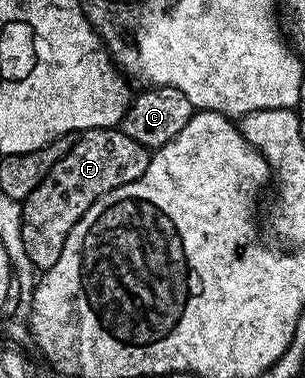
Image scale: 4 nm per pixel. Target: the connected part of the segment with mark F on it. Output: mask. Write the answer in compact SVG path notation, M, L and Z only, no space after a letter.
M109 126L106 128L90 128L77 137L78 140L69 149L63 151L62 157L46 171L45 176L25 200L21 201L22 205L22 230L24 250L27 251L28 258L34 264L35 269L45 270L51 268L60 258L60 250L76 222L104 194L124 186L128 182L136 182L144 170L148 170L151 149L145 148L140 142L136 142L132 136L118 126Z

